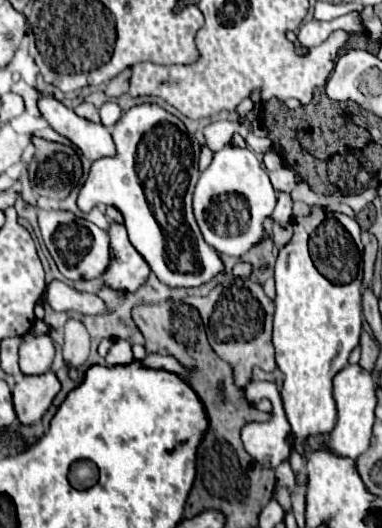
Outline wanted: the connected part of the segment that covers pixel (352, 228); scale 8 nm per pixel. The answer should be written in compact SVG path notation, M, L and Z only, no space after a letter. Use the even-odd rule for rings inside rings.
M335 213L335 214L327 214L326 217L328 218L335 218L337 219L345 230L350 234L353 235L353 239L355 239L355 244L360 252L363 250L363 244L361 242L361 229L358 223L354 218L351 218L342 213Z

